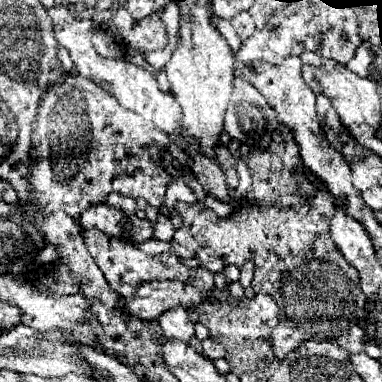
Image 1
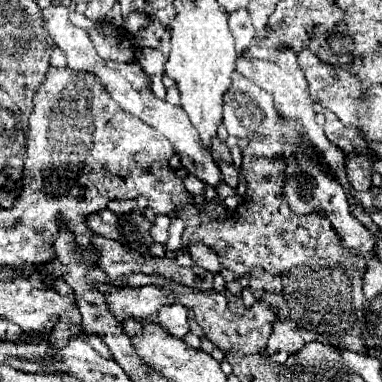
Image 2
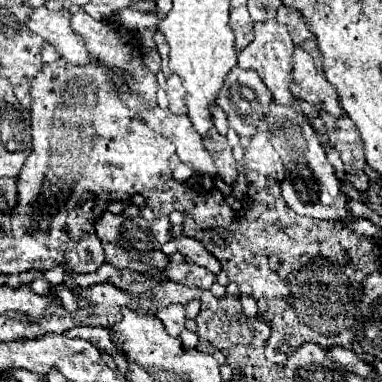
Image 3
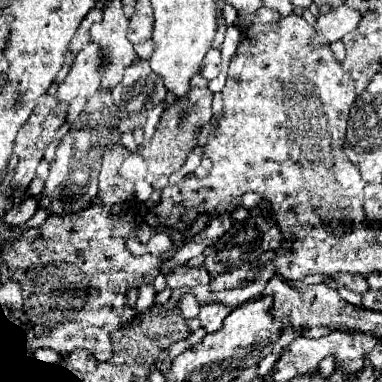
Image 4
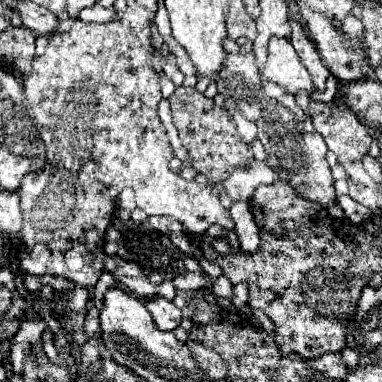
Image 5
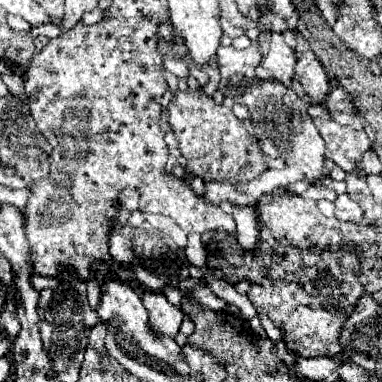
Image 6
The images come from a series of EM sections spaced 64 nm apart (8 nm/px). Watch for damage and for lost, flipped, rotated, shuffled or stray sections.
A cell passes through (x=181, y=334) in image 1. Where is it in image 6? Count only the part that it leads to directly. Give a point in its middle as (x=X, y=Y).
(x=166, y=319)

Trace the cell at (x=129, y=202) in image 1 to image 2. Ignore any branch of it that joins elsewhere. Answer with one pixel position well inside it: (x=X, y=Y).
(x=121, y=207)

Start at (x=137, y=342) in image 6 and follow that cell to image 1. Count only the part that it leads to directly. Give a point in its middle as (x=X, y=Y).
(x=201, y=379)

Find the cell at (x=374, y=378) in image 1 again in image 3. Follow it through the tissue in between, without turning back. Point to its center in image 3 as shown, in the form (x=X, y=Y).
(x=346, y=360)

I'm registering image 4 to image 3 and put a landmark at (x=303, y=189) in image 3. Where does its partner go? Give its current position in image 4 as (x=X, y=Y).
(x=78, y=189)

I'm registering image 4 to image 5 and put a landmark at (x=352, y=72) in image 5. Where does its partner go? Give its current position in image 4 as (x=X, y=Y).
(x=29, y=72)

